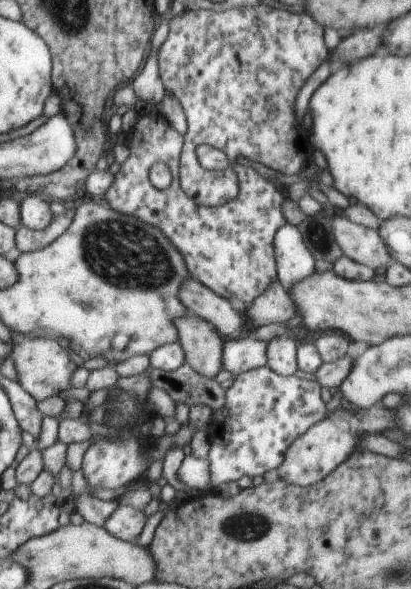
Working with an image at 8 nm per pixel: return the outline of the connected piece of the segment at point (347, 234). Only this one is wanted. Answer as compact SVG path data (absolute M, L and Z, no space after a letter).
M336 217L330 231L334 233L334 243L338 243L342 256L373 270L386 267L392 262L380 229L374 231L352 223L347 217Z

